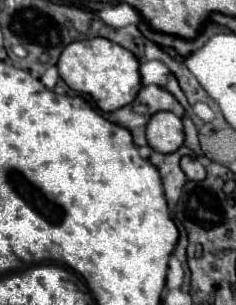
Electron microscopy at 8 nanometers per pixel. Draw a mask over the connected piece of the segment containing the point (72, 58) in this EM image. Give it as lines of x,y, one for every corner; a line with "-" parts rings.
104,37
70,43
62,51
56,65
58,65
60,77
64,79
64,83
70,89
90,95
96,101
96,105
106,113
132,103
136,93
142,87
140,73
138,73
138,59
128,49
108,41

